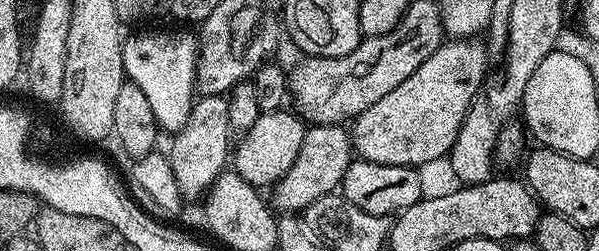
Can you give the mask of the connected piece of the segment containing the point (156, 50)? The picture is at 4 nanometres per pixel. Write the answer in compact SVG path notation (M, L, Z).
M175 29L179 31L147 31L144 35L128 34L123 41L123 74L130 82L145 93L149 101L149 109L153 109L153 117L164 132L174 133L180 131L191 116L191 106L197 98L195 85L195 66L199 64L199 41L190 30Z

